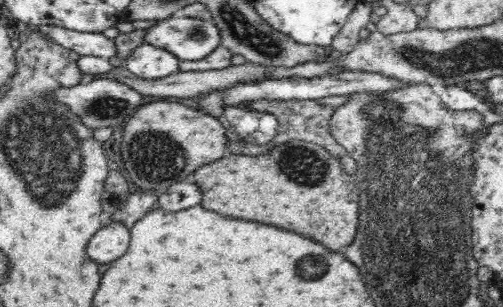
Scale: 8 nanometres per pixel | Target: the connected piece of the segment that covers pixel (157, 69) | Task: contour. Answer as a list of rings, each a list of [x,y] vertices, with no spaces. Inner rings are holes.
[[[143,44],[125,60],[125,67],[142,79],[160,79],[179,72],[180,59],[167,49]]]

